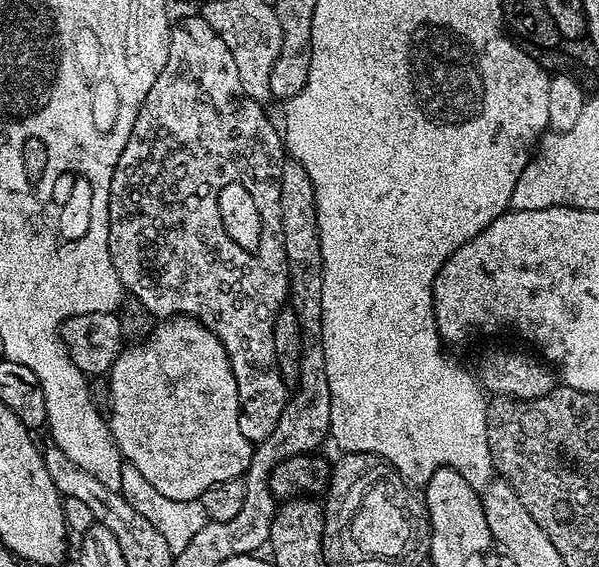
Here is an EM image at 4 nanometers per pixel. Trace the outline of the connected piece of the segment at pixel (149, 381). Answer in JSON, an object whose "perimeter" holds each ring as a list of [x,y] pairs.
{"perimeter":[[[180,315],[156,325],[140,345],[124,348],[113,363],[109,374],[111,434],[124,462],[136,467],[161,495],[177,502],[196,501],[218,482],[238,480],[246,474],[253,443],[241,435],[237,379],[221,339],[194,317]]]}

